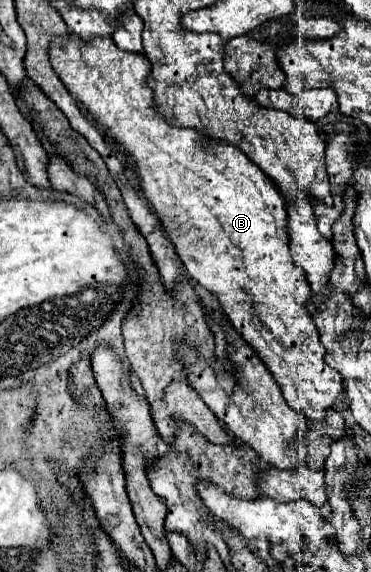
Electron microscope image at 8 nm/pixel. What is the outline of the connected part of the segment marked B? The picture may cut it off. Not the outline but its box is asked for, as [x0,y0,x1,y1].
[48,35,344,419]

